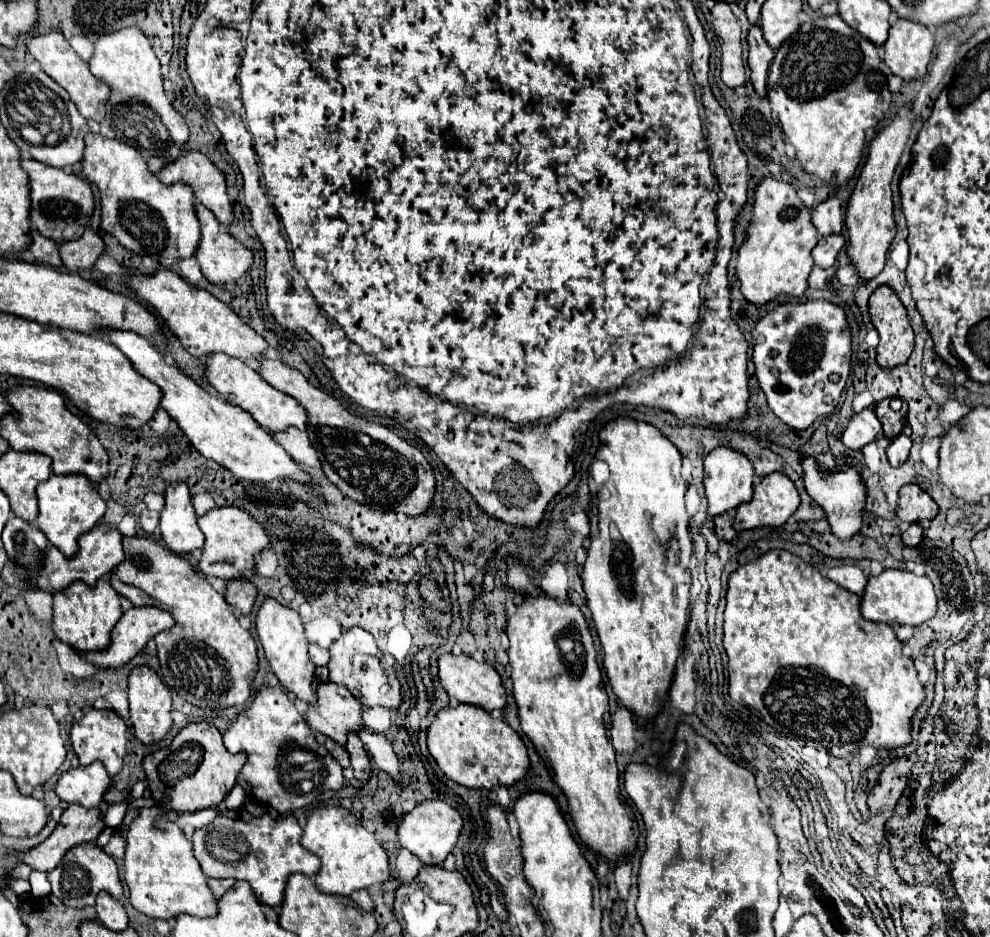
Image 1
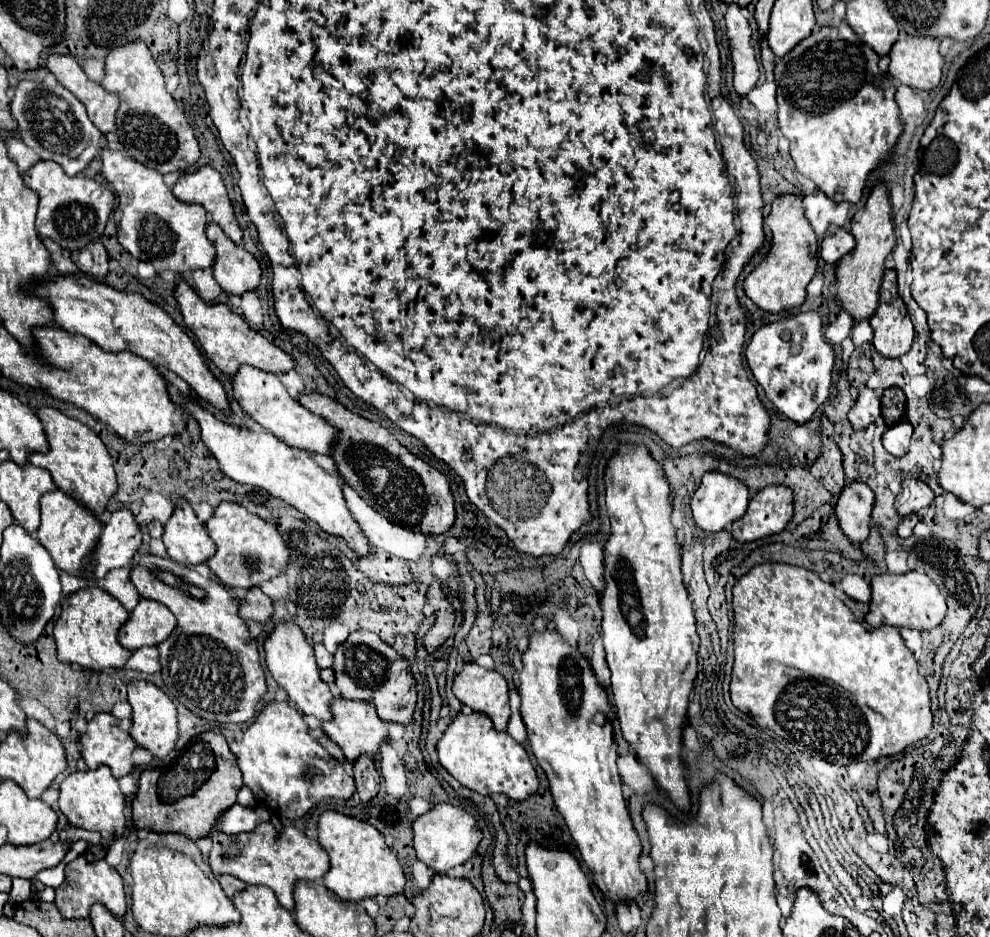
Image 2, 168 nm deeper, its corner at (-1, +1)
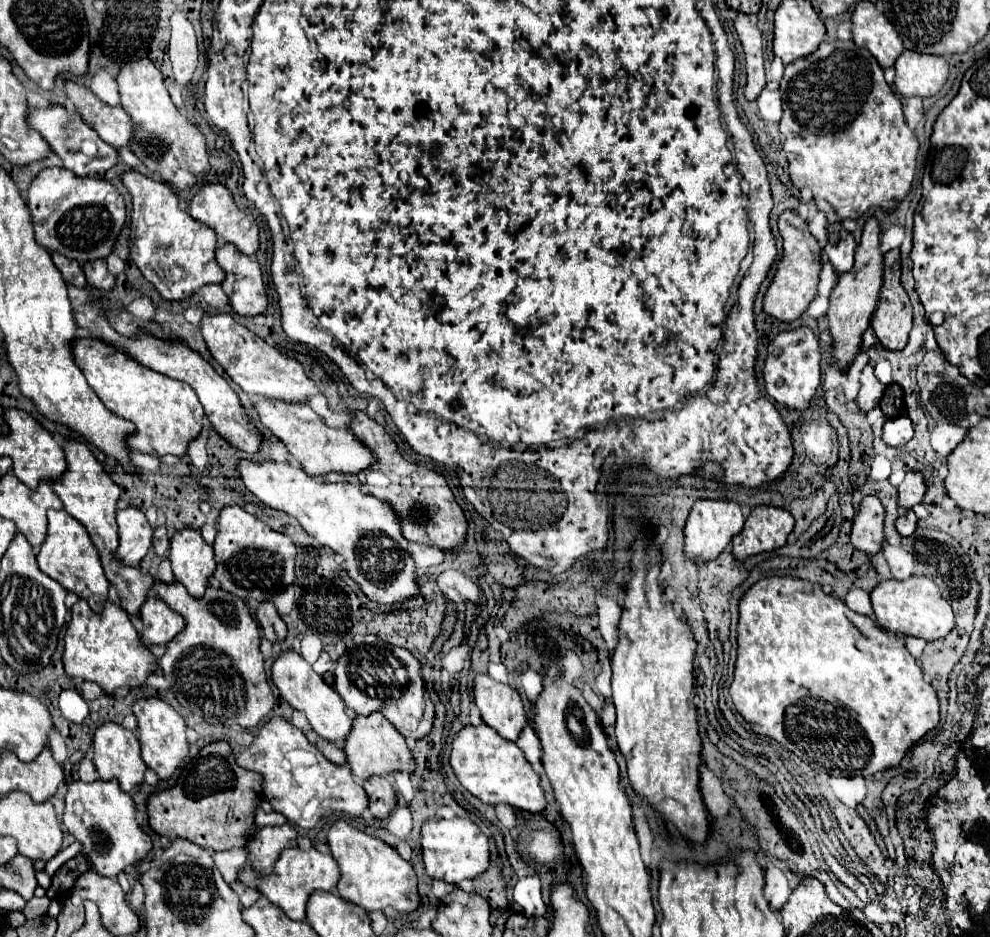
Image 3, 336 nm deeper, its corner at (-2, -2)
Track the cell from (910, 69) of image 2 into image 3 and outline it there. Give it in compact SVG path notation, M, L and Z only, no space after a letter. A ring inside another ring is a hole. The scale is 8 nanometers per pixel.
M905 51L895 63L895 89L901 97L933 97L949 79L945 57Z

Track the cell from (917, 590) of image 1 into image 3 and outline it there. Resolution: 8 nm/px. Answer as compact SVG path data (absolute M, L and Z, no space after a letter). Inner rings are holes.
M909 577L907 581L881 581L873 593L873 611L877 621L891 633L901 633L901 635L911 635L911 637L921 637L925 641L935 641L943 639L951 633L955 627L955 617L951 605L941 597L939 587L927 579L927 577Z

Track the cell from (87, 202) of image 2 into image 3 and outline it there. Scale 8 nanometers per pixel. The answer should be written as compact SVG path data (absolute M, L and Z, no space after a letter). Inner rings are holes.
M43 169L29 187L29 211L35 239L41 247L57 251L79 263L105 259L127 221L121 193L105 179L75 177L67 169Z

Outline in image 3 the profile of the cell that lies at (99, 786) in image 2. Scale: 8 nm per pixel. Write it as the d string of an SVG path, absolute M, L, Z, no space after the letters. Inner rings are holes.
M73 781L65 795L63 825L83 845L81 853L87 857L91 867L103 875L115 879L127 867L137 865L151 851L151 837L135 821L135 803L131 795L121 791L115 781Z

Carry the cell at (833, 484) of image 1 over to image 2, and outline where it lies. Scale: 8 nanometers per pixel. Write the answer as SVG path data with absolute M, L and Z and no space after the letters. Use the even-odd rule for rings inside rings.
M850 482L844 486L844 490L838 496L838 502L834 506L834 514L838 518L840 530L844 536L852 542L862 542L868 532L868 520L874 504L874 492L864 482Z

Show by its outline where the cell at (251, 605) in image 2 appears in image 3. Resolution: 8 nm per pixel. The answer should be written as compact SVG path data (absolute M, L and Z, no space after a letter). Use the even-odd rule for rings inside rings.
M265 601L259 605L257 621L259 621L259 627L263 629L263 635L267 641L281 643L287 637L287 625L279 617L279 613L271 601Z

